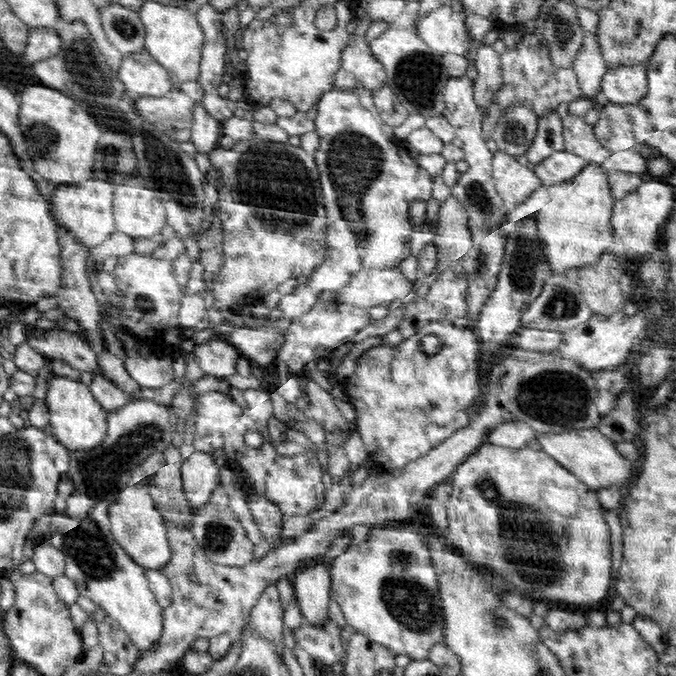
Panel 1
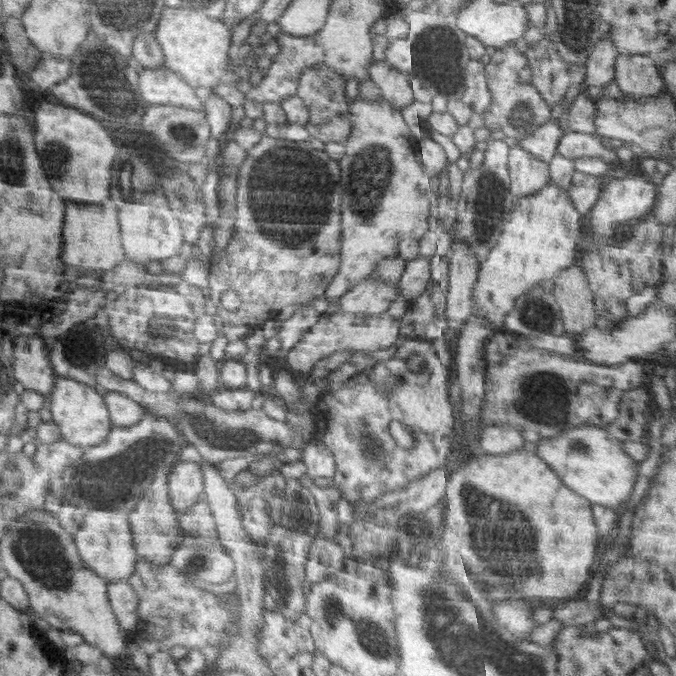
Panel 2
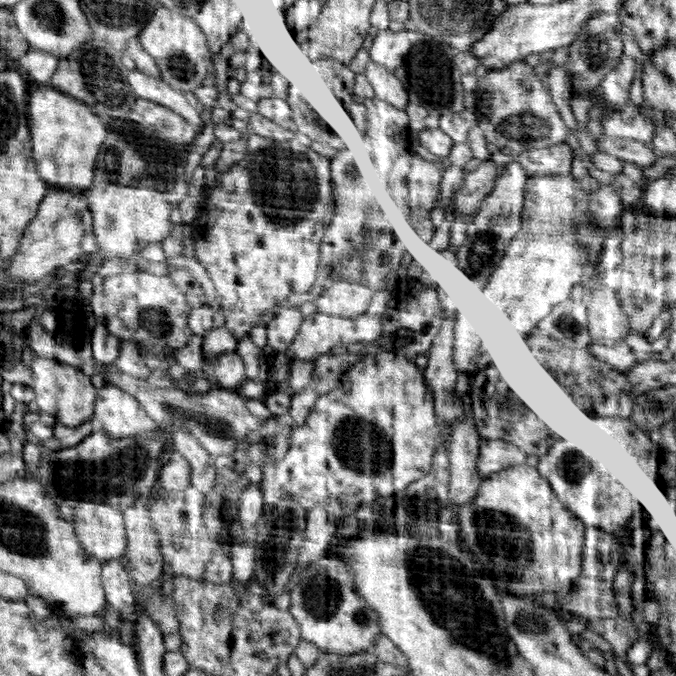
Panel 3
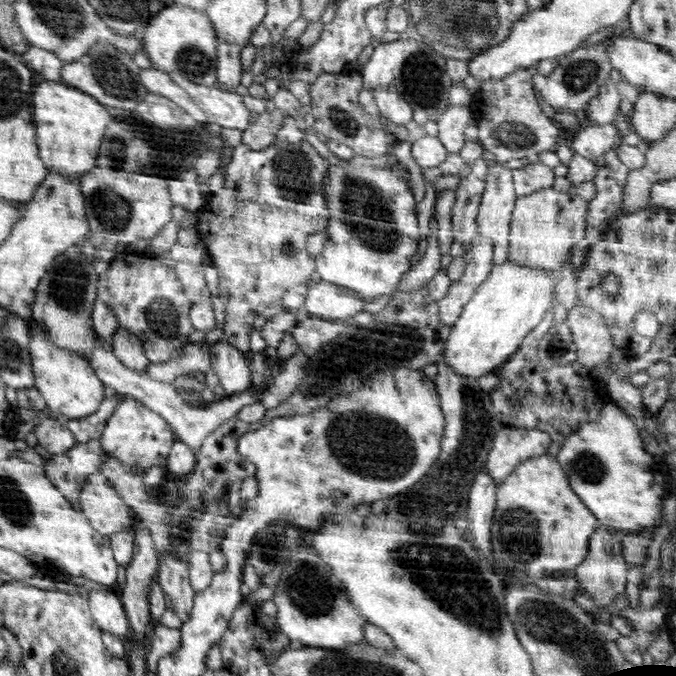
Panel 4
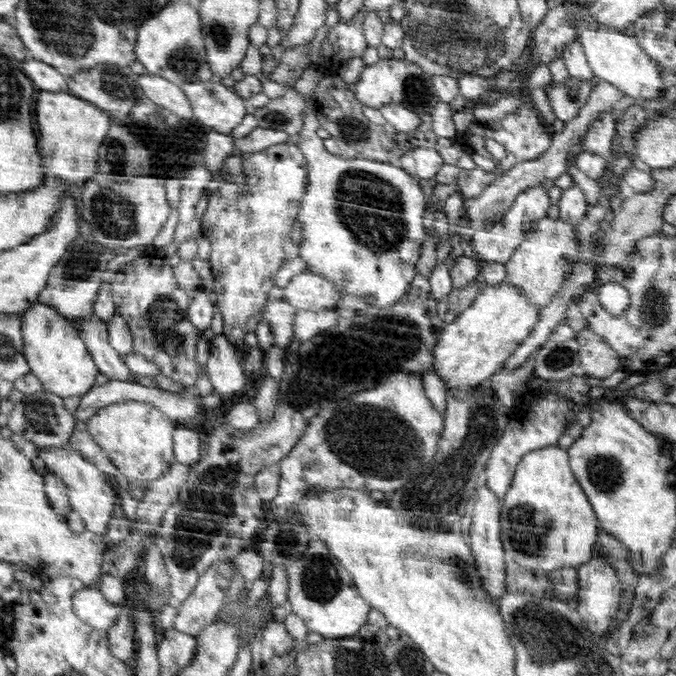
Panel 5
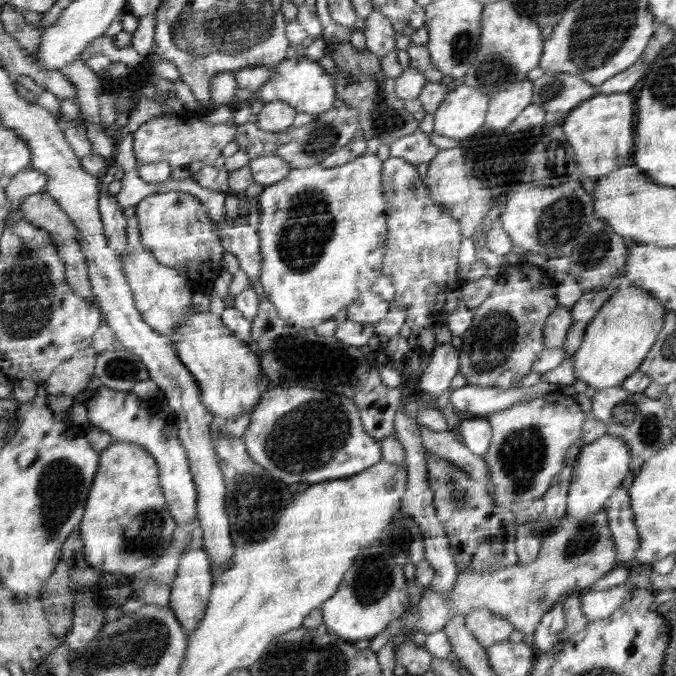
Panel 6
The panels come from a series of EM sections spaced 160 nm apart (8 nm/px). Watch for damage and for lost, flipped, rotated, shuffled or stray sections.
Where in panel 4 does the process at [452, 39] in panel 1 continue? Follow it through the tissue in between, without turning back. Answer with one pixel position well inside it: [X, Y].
[573, 15]

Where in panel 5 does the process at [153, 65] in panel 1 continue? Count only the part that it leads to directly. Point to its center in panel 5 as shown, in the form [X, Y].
[168, 95]

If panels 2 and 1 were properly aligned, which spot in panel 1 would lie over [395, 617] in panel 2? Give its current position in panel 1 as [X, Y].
[421, 576]

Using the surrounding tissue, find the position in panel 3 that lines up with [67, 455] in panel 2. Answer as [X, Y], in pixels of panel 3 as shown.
[60, 447]

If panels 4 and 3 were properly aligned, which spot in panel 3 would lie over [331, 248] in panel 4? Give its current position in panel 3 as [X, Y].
[324, 252]

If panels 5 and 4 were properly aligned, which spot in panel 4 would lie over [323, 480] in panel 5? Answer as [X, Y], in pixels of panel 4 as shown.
[312, 481]

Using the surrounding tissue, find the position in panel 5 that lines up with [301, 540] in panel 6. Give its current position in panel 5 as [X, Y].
[381, 539]

